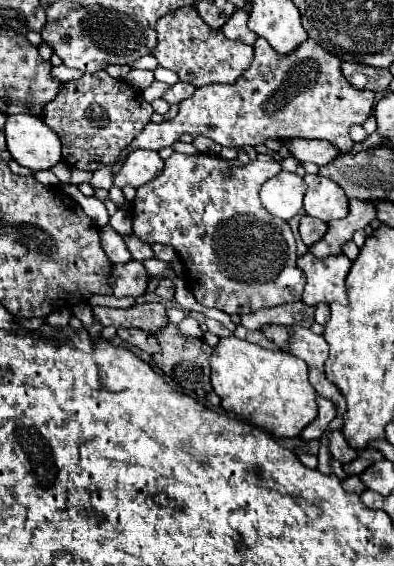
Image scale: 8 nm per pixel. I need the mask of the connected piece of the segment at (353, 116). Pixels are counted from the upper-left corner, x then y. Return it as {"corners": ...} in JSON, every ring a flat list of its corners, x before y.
{"corners":[[258,37,254,43,254,61,252,65,238,77,232,85,206,85,194,91,192,97,180,103,180,111,174,119,162,121,162,123,148,123,142,133,118,155,118,161,126,159,130,151,134,149,152,149,160,151,162,147,170,147,174,141,180,139,182,133,190,133,192,137,204,135,222,147,240,147,240,145,260,145,268,137,276,139,290,139,290,137,304,137,304,139,324,139,330,141,338,151,348,153,354,147,354,141,350,139,350,127,362,125,374,109,376,95,372,91,360,91,354,89,340,69,340,59,324,51,314,39,306,39,300,47,292,51,292,55,278,55,266,43,266,39]]}

